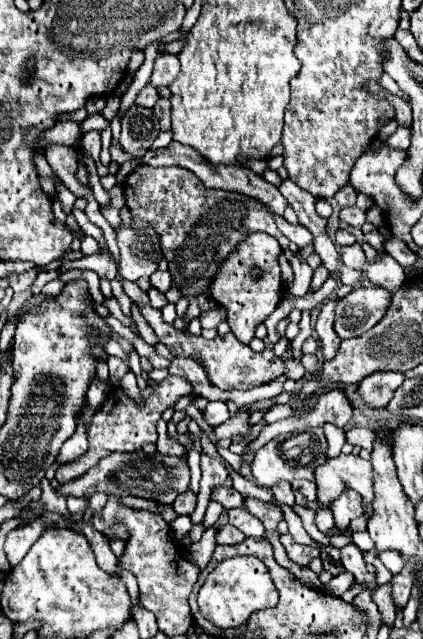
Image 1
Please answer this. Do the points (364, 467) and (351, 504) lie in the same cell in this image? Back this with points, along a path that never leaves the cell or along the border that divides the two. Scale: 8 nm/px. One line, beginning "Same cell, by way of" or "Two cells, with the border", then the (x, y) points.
Two cells, with the border (328, 506), (332, 501), (335, 501), (338, 497), (340, 497), (340, 495), (345, 490), (353, 489), (361, 495), (363, 512)

